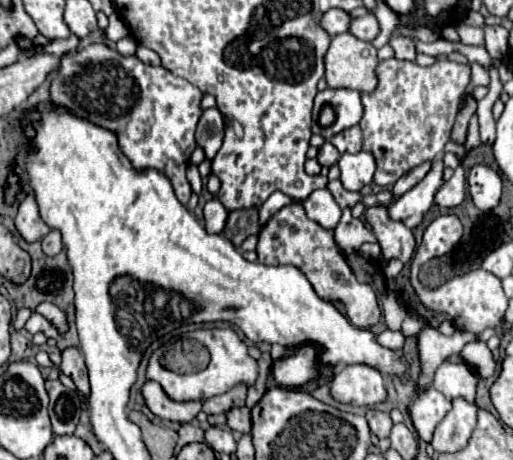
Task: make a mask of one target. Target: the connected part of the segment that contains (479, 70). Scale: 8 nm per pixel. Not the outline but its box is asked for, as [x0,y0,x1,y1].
[459,63,490,110]

